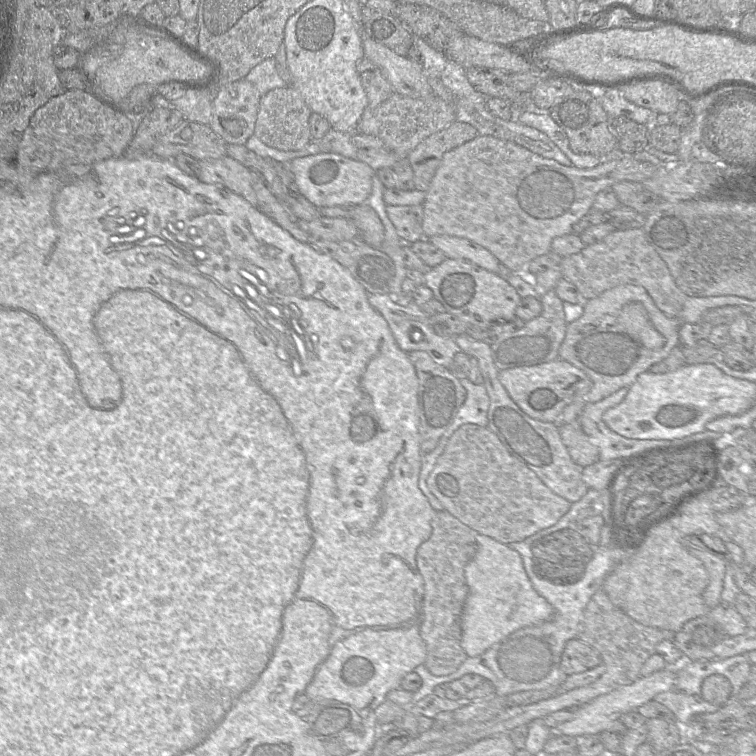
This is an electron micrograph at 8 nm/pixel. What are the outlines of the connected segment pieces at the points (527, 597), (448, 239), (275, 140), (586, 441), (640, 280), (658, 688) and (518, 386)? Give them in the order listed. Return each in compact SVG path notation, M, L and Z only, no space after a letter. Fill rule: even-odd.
M477 535L477 551L465 568L469 594L461 618L461 645L469 657L484 653L511 633L539 625L554 616L554 608L535 589L520 554L489 536Z
M437 235L424 239L443 251L448 258L468 260L504 277L511 273L489 250L469 239L448 235Z
M293 86L274 88L260 98L254 134L270 147L282 151L301 150L313 140L309 127L311 114L312 111Z
M579 424L558 425L562 442L576 464L585 467L600 459L598 447L591 441Z
M643 228L615 229L601 241L586 245L576 254L563 257L559 271L563 279L578 288L584 300L595 298L620 285L641 286L651 296L655 305L671 318L678 317L688 297L676 285L666 263L648 242Z
M669 667L654 672L648 676L640 676L632 684L617 688L607 694L603 694L583 705L576 716L552 729L552 734L561 734L574 738L588 735L600 735L612 722L620 720L621 716L636 711L640 706L653 700L653 697L661 692L672 689L676 680L676 672Z
M561 358L537 365L500 370L498 379L526 414L540 421L557 424L564 407L575 399L582 398L592 387L592 381L584 371Z

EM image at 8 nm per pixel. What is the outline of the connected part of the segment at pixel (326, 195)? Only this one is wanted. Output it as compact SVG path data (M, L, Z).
M336 153L295 158L287 165L299 192L317 208L365 204L372 191L372 178L376 175L368 164Z

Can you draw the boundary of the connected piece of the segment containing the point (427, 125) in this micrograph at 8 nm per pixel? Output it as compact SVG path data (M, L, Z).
M393 93L376 107L367 107L357 125L357 133L371 135L381 139L384 145L398 155L407 158L416 146L456 121L455 109L438 96L413 99Z

